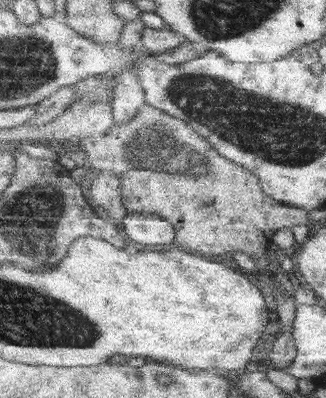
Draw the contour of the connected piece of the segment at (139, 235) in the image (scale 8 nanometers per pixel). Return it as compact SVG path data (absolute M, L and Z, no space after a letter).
M128 213L123 226L129 236L139 244L175 244L176 230L173 224L155 214Z

